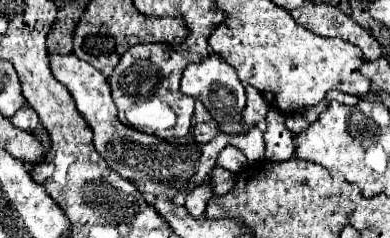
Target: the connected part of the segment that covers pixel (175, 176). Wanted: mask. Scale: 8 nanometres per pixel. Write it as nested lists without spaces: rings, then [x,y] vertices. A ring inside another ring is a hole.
[[[49,56],[51,60],[51,72],[53,76],[69,90],[73,96],[79,114],[87,120],[87,124],[93,130],[93,144],[97,152],[105,158],[105,162],[131,180],[135,188],[141,194],[151,194],[157,198],[169,198],[173,200],[181,192],[191,192],[197,186],[205,184],[205,178],[211,174],[211,170],[217,166],[217,156],[225,146],[243,146],[243,134],[231,136],[231,134],[219,134],[217,140],[211,140],[207,144],[197,144],[193,140],[179,140],[179,142],[163,142],[153,134],[143,134],[135,128],[129,128],[119,122],[117,108],[111,100],[111,88],[105,76],[93,68],[91,64],[85,64],[77,56]]]

